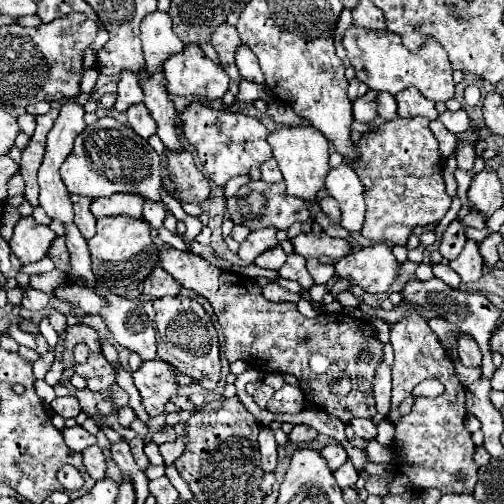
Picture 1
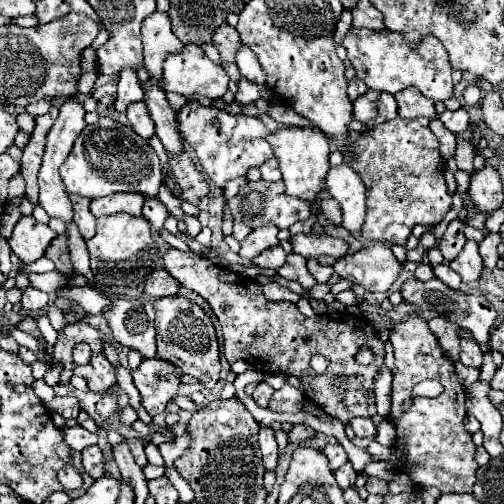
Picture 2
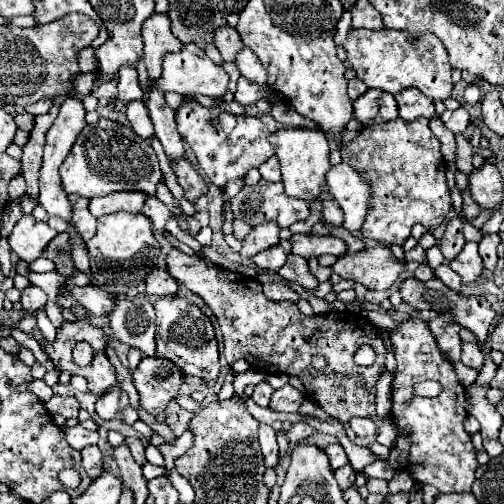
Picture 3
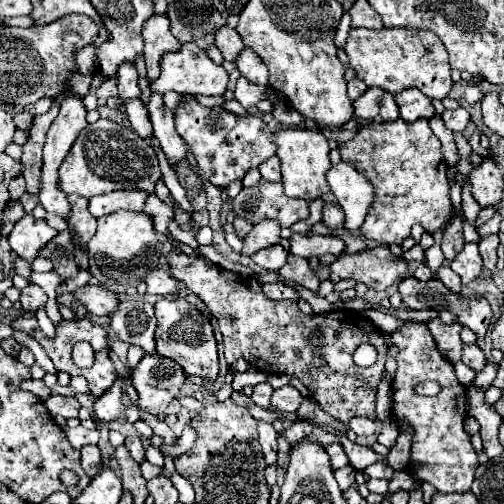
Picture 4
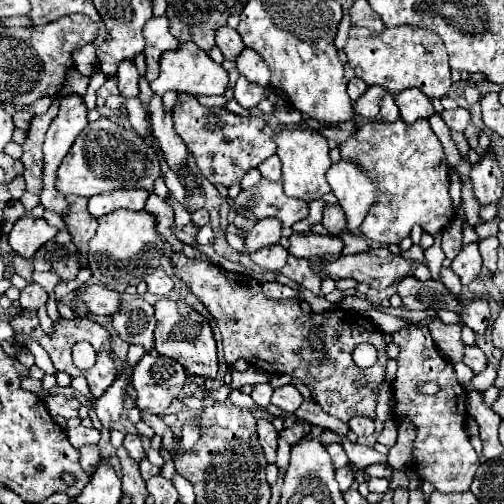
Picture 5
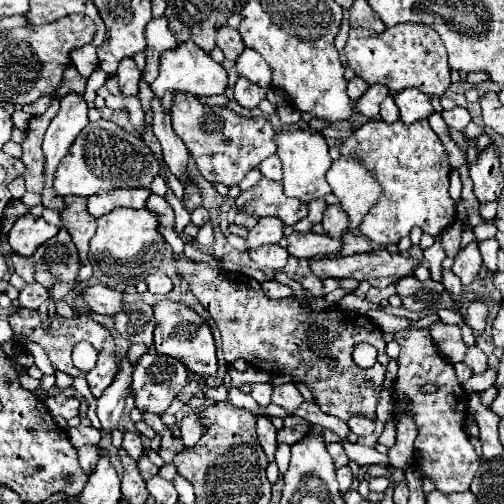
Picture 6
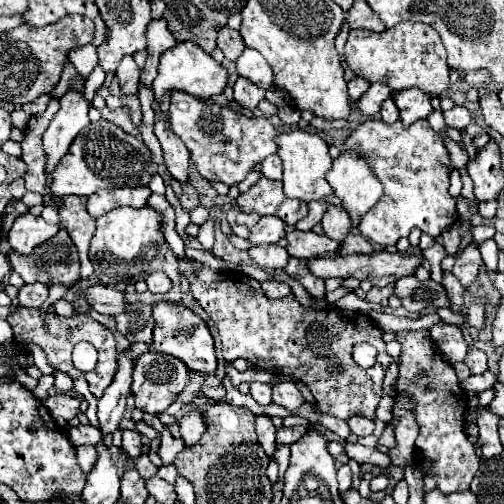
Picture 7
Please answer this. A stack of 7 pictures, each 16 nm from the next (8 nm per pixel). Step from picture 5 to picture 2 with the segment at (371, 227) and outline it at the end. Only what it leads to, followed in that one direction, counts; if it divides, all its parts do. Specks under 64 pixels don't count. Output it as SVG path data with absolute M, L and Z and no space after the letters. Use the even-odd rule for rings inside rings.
M394 118L364 132L354 144L356 158L348 164L368 187L366 222L362 226L366 240L404 246L416 224L436 226L450 210L452 198L446 192L444 160L428 122L428 118Z

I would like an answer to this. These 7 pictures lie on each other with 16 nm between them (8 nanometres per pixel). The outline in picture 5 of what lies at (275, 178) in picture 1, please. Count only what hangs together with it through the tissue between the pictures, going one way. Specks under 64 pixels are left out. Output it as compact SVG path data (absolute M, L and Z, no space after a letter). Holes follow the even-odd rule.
M274 154L274 156L270 156L268 160L264 160L260 166L258 166L258 170L260 170L260 174L262 174L262 178L266 178L266 180L272 180L272 182L280 182L282 180L282 172L280 172L280 158Z

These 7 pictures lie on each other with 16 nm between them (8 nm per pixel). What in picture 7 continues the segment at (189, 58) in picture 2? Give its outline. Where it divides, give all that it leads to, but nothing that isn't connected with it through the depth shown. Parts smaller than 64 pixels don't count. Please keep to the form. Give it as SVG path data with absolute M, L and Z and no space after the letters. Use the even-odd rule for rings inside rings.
M180 42L176 48L170 48L160 56L158 78L154 80L152 90L154 90L154 97L158 102L161 101L164 92L168 92L168 90L180 90L180 92L192 94L196 98L210 98L214 94L222 94L226 84L228 84L228 74L222 64L214 62L212 56L206 54L194 42Z

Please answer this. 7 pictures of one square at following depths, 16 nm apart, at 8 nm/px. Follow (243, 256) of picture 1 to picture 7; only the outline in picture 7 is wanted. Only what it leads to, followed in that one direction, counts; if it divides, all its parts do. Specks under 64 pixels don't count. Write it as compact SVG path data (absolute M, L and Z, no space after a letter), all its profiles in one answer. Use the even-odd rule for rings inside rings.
M262 216L258 224L250 230L250 236L248 236L250 248L260 246L260 244L276 244L280 238L284 238L284 228L286 224L280 218Z

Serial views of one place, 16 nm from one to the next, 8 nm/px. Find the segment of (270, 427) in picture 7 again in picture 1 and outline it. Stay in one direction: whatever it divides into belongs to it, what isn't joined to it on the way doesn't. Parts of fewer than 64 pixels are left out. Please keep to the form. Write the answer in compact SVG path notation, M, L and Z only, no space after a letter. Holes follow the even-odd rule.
M262 428L260 436L258 436L258 444L260 444L260 454L262 454L262 470L264 472L274 472L276 468L276 440L270 428Z

